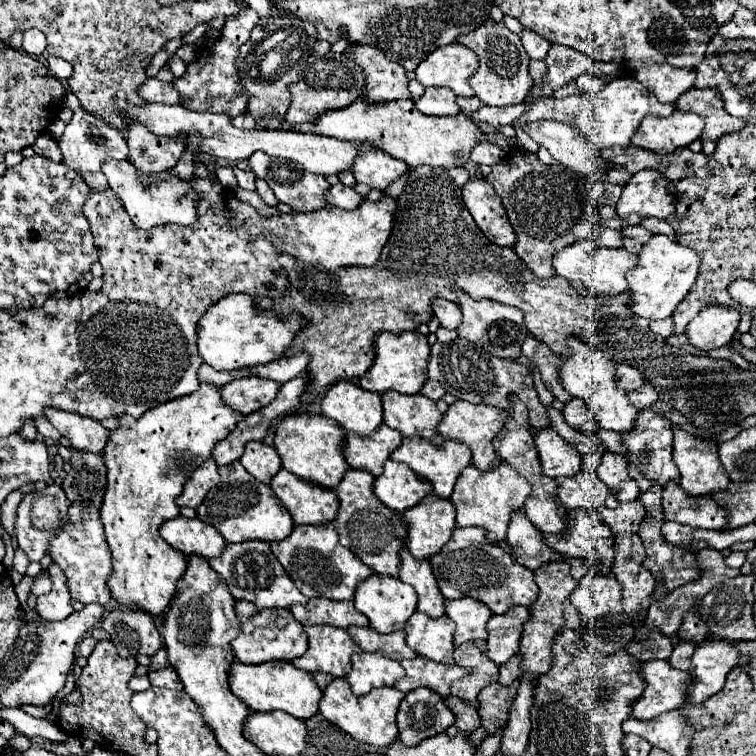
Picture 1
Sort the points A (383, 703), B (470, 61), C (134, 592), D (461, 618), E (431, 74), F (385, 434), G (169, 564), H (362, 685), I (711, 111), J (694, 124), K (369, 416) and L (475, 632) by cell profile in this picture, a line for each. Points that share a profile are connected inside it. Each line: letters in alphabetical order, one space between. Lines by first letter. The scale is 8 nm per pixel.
A
B E
C G
D L
F
H
I
J
K

